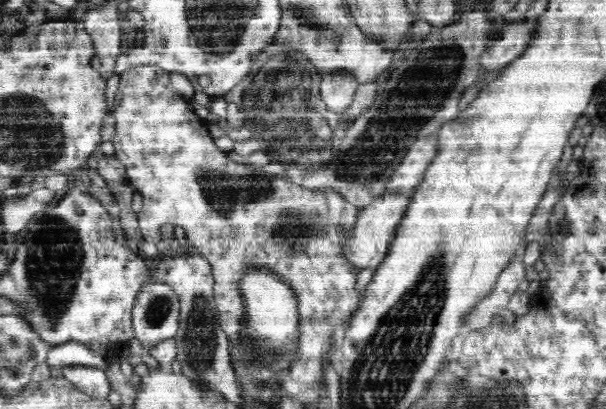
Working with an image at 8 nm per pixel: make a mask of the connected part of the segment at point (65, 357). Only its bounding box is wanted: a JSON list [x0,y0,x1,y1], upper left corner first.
[46,343,109,371]

